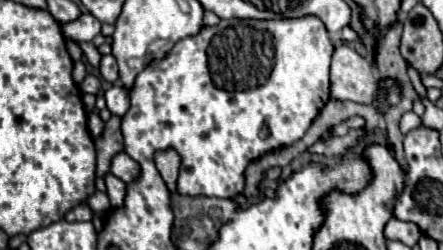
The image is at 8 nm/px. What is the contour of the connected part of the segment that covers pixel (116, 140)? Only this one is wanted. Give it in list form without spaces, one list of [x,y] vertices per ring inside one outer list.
[[[110,116],[110,120],[104,124],[100,138],[94,138],[94,144],[96,144],[96,176],[104,176],[110,170],[110,160],[114,158],[114,154],[124,150],[118,116]]]

